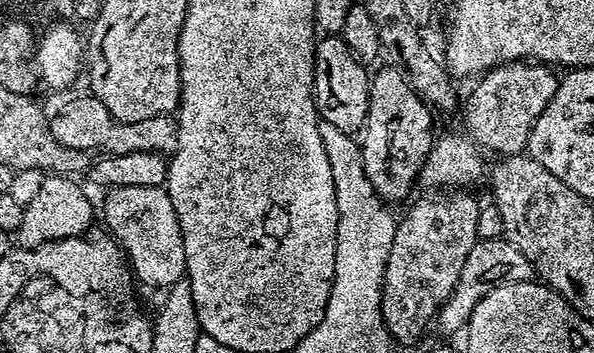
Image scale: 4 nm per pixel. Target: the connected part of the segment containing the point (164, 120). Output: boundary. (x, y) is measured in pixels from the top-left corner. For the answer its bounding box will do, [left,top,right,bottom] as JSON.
[50,95,176,157]

